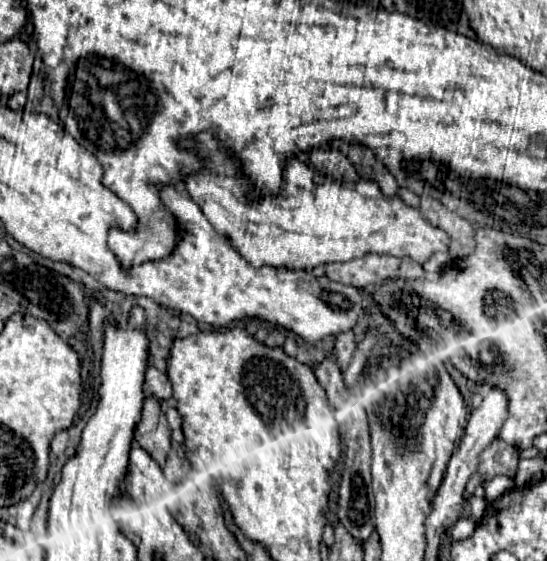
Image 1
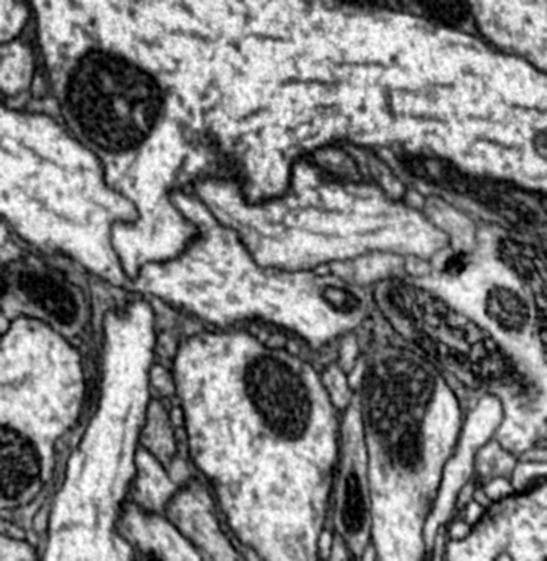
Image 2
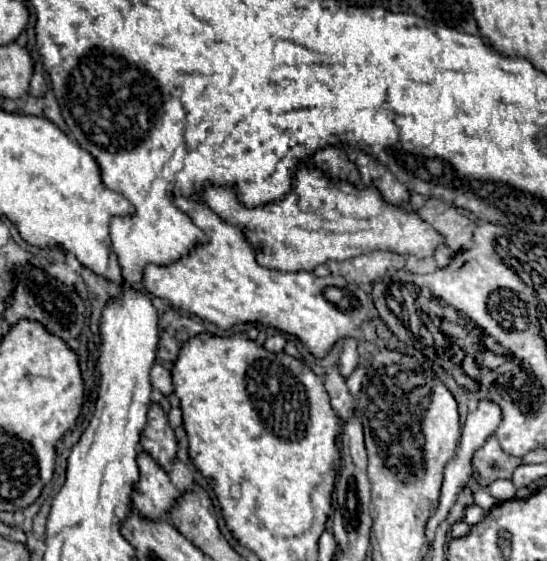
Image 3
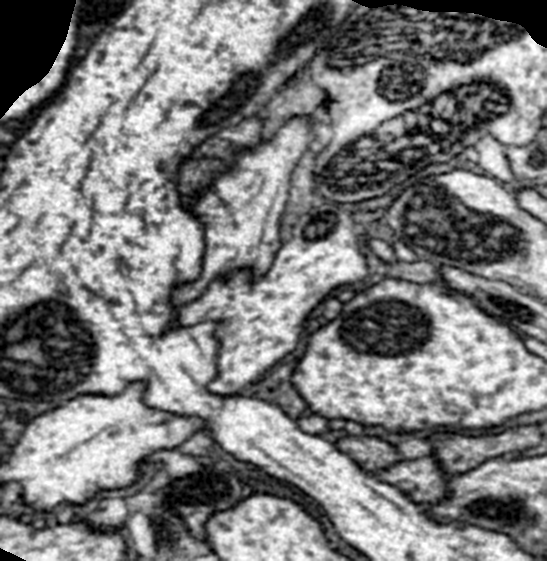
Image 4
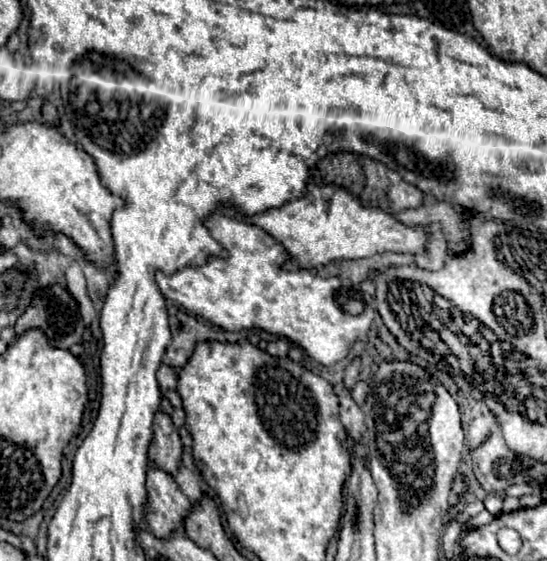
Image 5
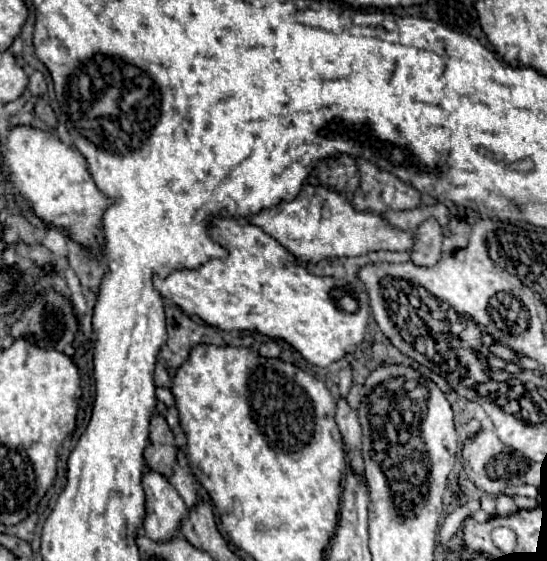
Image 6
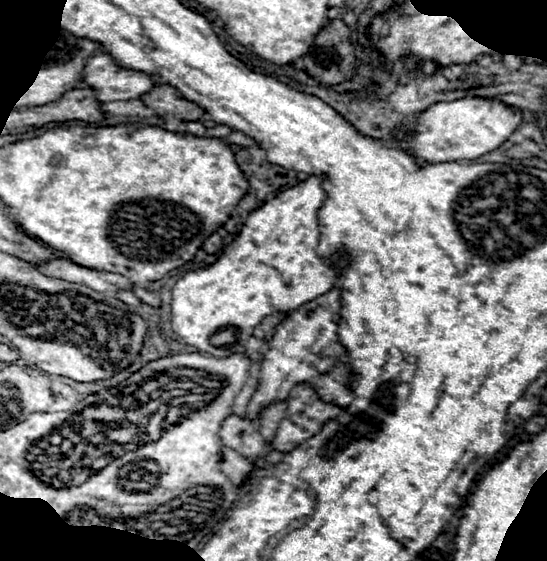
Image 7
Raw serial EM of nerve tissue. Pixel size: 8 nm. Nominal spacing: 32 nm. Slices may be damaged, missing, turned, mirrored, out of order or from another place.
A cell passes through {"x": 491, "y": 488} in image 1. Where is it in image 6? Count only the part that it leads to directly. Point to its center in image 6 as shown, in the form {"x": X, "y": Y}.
{"x": 529, "y": 491}

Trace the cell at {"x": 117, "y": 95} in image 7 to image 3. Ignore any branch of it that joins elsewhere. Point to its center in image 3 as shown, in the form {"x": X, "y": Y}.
{"x": 154, "y": 495}

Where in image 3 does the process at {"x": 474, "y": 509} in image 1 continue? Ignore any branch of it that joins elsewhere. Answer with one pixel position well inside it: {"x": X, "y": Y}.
{"x": 474, "y": 515}

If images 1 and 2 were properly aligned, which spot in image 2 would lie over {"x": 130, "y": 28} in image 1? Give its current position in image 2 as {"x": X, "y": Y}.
{"x": 134, "y": 26}

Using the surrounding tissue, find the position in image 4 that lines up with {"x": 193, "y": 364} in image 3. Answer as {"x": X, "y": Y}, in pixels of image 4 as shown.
{"x": 315, "y": 389}

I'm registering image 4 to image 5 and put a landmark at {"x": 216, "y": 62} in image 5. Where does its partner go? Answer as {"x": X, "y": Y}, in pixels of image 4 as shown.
{"x": 55, "y": 234}

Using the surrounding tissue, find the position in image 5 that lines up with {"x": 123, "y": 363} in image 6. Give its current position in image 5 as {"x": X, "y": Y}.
{"x": 129, "y": 364}

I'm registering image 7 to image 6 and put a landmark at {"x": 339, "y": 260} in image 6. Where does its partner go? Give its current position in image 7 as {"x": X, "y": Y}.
{"x": 263, "y": 348}

